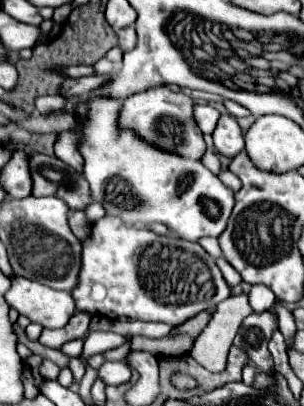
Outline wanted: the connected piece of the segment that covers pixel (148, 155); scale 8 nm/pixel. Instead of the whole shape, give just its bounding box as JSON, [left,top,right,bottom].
[81,97,235,241]

